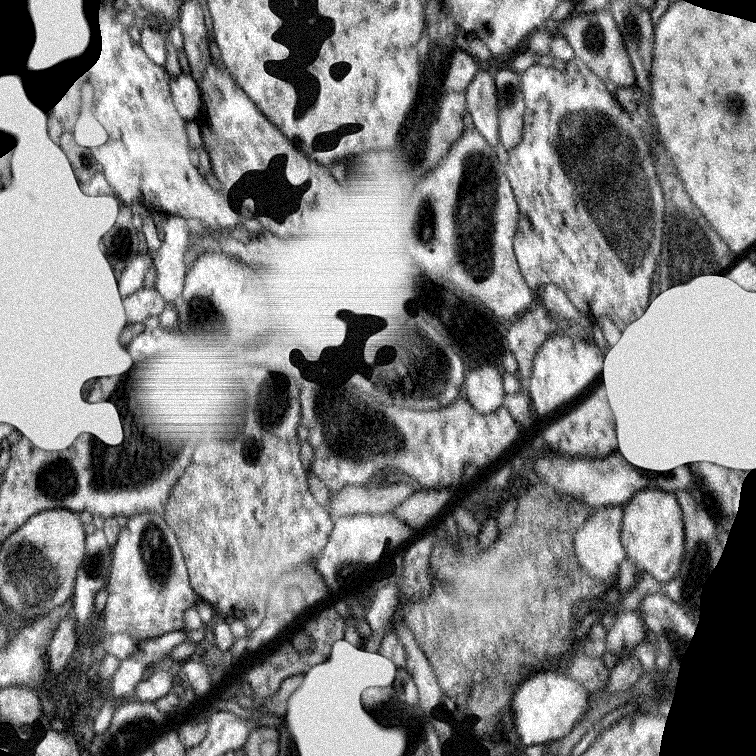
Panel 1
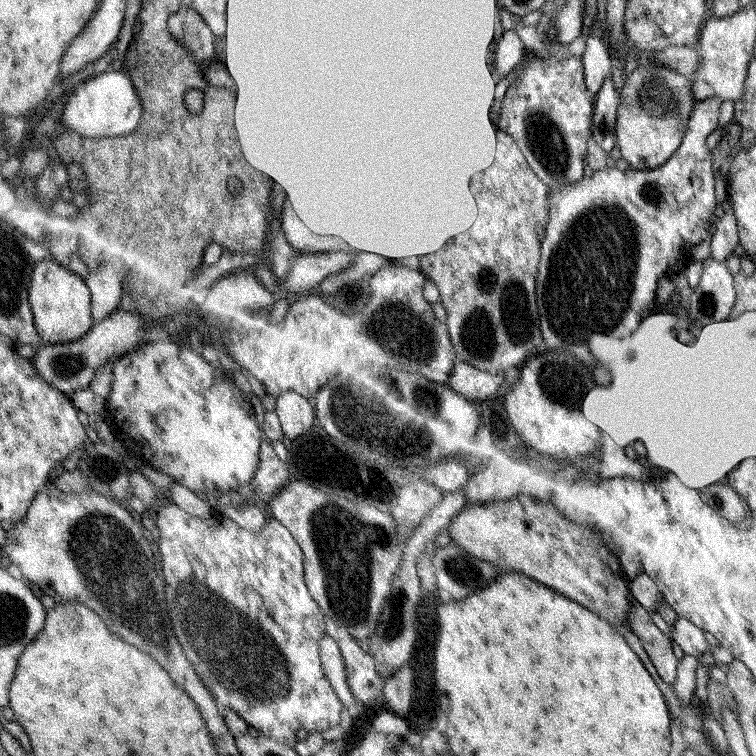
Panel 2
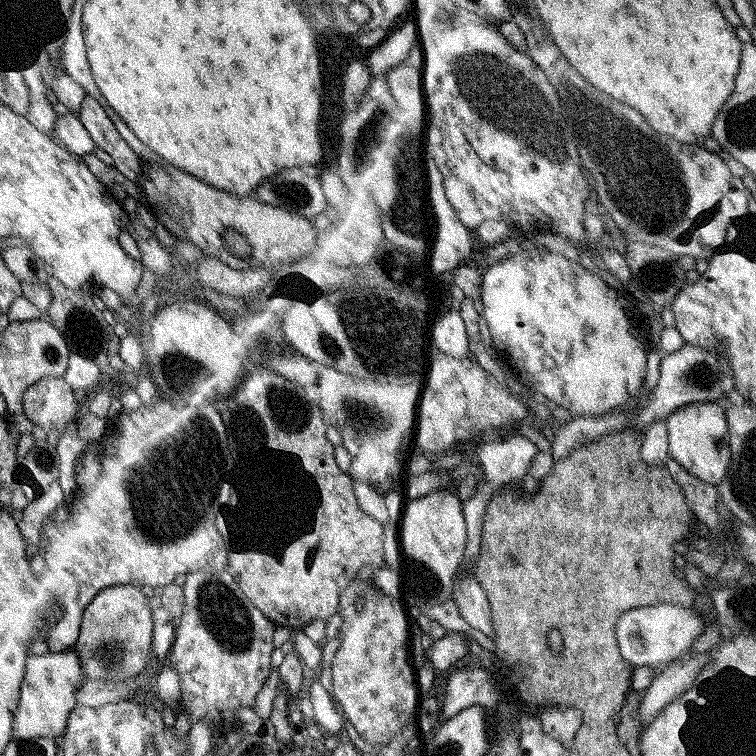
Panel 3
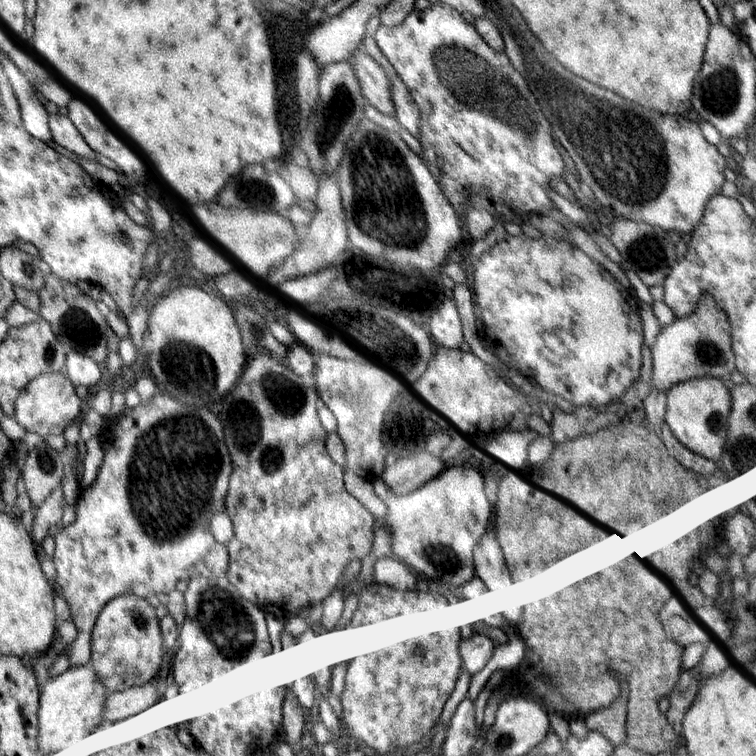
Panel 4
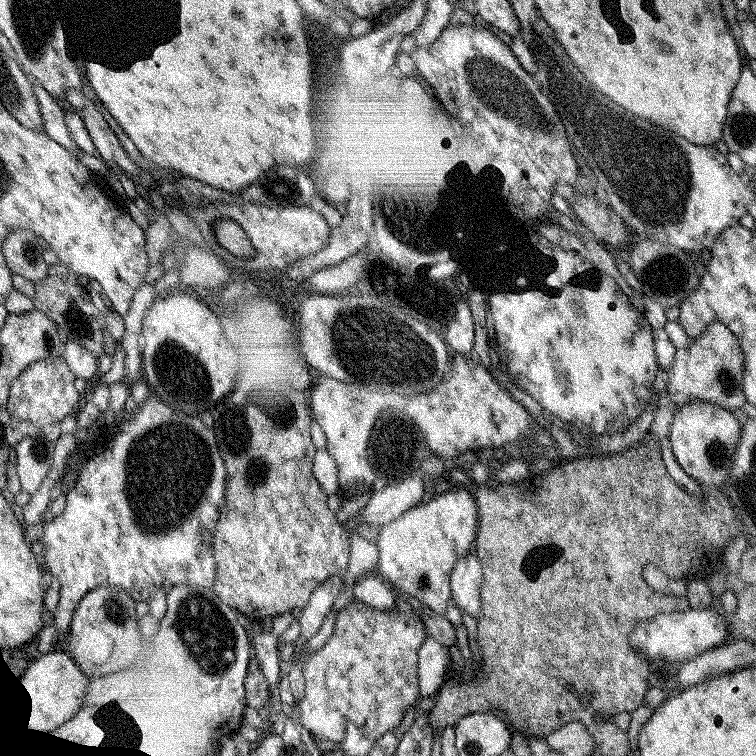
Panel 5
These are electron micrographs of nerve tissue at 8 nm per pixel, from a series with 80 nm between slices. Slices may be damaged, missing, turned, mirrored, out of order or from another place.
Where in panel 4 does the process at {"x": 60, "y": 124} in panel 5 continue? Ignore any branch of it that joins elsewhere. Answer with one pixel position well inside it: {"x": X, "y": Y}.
{"x": 35, "y": 119}

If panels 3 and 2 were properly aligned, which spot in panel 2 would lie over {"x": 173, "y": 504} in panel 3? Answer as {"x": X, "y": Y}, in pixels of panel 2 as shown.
{"x": 593, "y": 249}

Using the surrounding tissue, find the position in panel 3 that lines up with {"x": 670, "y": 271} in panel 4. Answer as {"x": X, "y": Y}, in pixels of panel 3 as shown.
{"x": 682, "y": 291}

